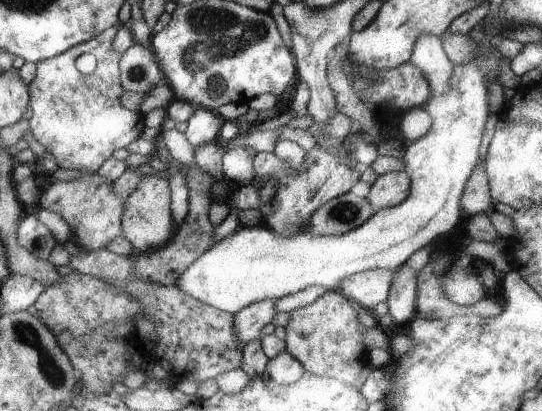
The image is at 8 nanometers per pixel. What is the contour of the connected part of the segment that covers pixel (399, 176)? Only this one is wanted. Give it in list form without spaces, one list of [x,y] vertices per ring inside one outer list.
[[[395,170],[379,176],[369,187],[367,199],[379,209],[392,208],[401,205],[412,192],[412,179],[404,170]]]

